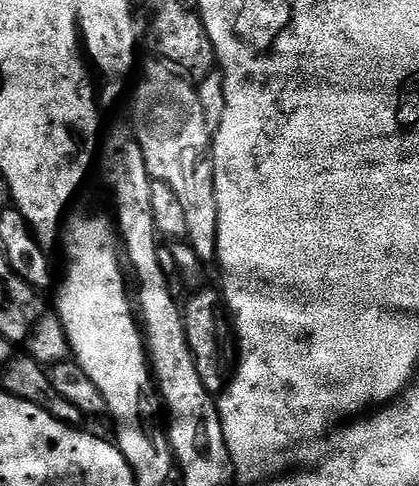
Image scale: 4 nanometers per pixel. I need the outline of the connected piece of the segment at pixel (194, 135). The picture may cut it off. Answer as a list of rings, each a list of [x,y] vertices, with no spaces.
[[[154,57],[154,62],[142,65],[141,79],[133,90],[132,129],[137,142],[141,145],[145,167],[153,182],[162,182],[174,189],[175,196],[183,203],[183,212],[187,212],[188,242],[195,248],[201,259],[209,260],[218,253],[217,229],[219,228],[219,208],[215,196],[215,172],[213,171],[213,134],[203,116],[203,104],[199,104],[199,92],[194,79],[184,73],[180,66],[168,62],[166,58]]]

